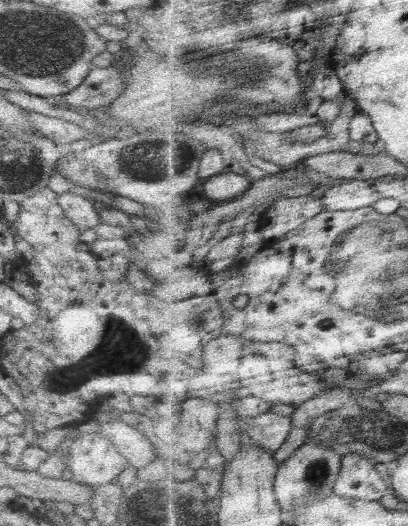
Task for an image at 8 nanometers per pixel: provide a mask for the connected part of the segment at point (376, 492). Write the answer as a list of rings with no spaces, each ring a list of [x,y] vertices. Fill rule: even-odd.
[[[355,452],[343,457],[343,470],[339,474],[335,492],[340,496],[358,500],[379,501],[390,492],[390,482],[376,470],[373,459]]]

